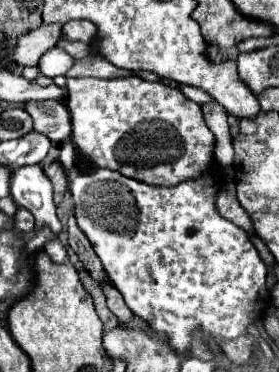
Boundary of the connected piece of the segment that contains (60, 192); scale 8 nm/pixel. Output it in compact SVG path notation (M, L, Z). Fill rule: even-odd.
M52 162L52 164L44 166L44 172L46 172L46 176L50 178L50 182L54 186L54 204L60 204L62 198L64 198L66 186L68 186L66 172L64 172L64 168L58 162Z

